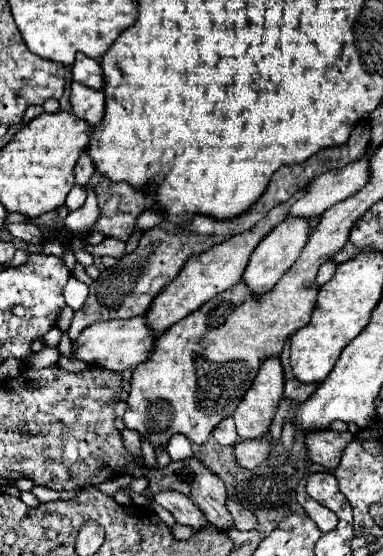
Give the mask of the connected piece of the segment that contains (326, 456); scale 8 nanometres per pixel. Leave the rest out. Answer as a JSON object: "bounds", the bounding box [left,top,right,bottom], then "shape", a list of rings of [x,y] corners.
{"bounds":[304,430,354,470],"shape":[[[324,430],[324,432],[310,432],[304,436],[306,450],[312,462],[334,470],[340,464],[342,450],[354,436],[350,432],[334,432],[334,430]]]}

